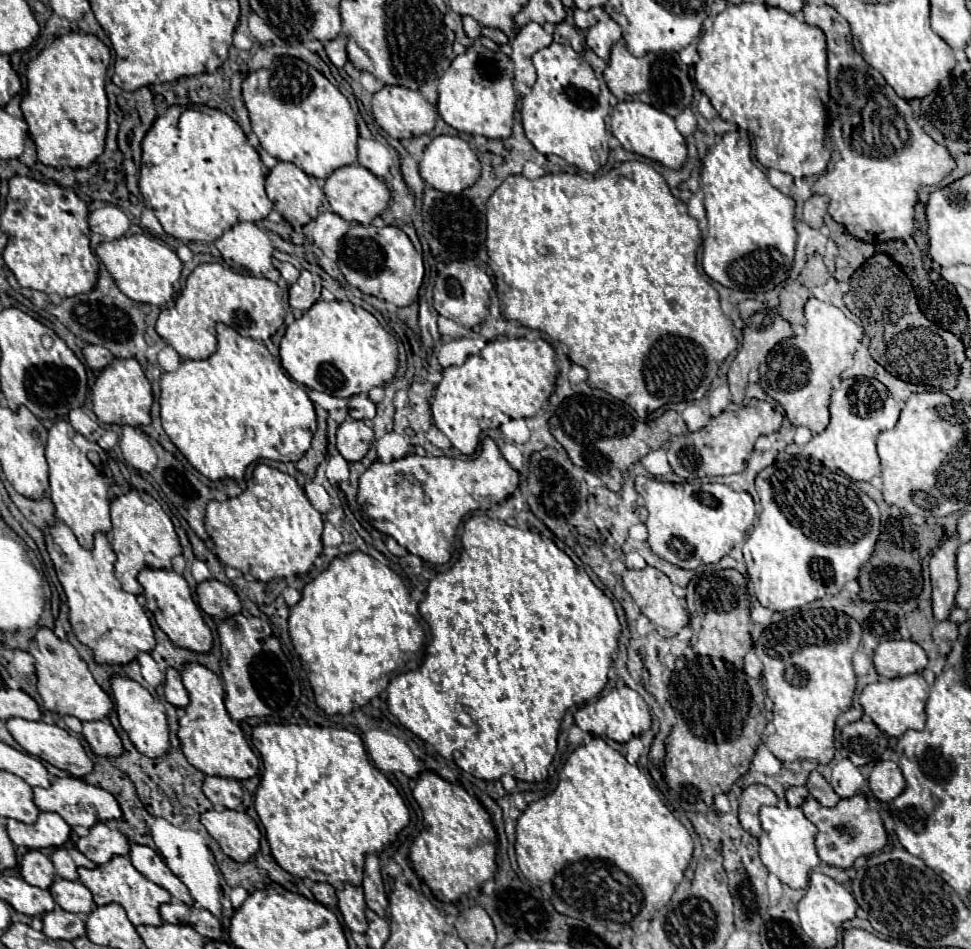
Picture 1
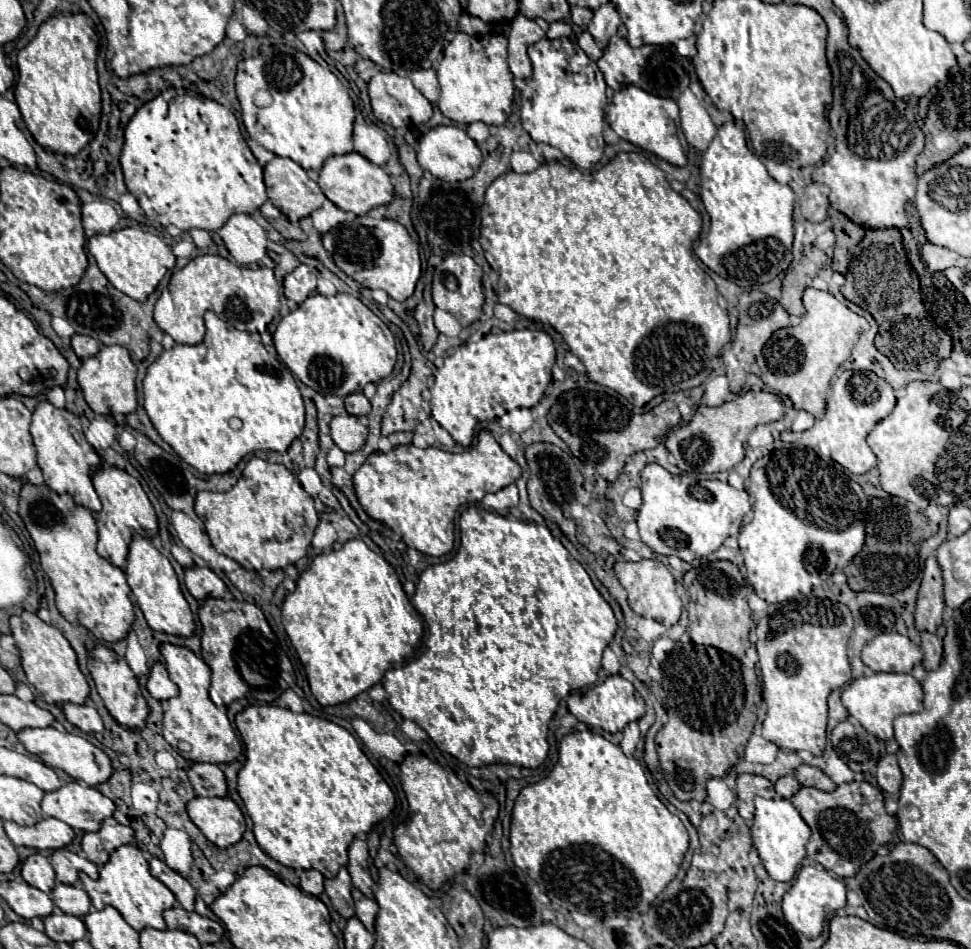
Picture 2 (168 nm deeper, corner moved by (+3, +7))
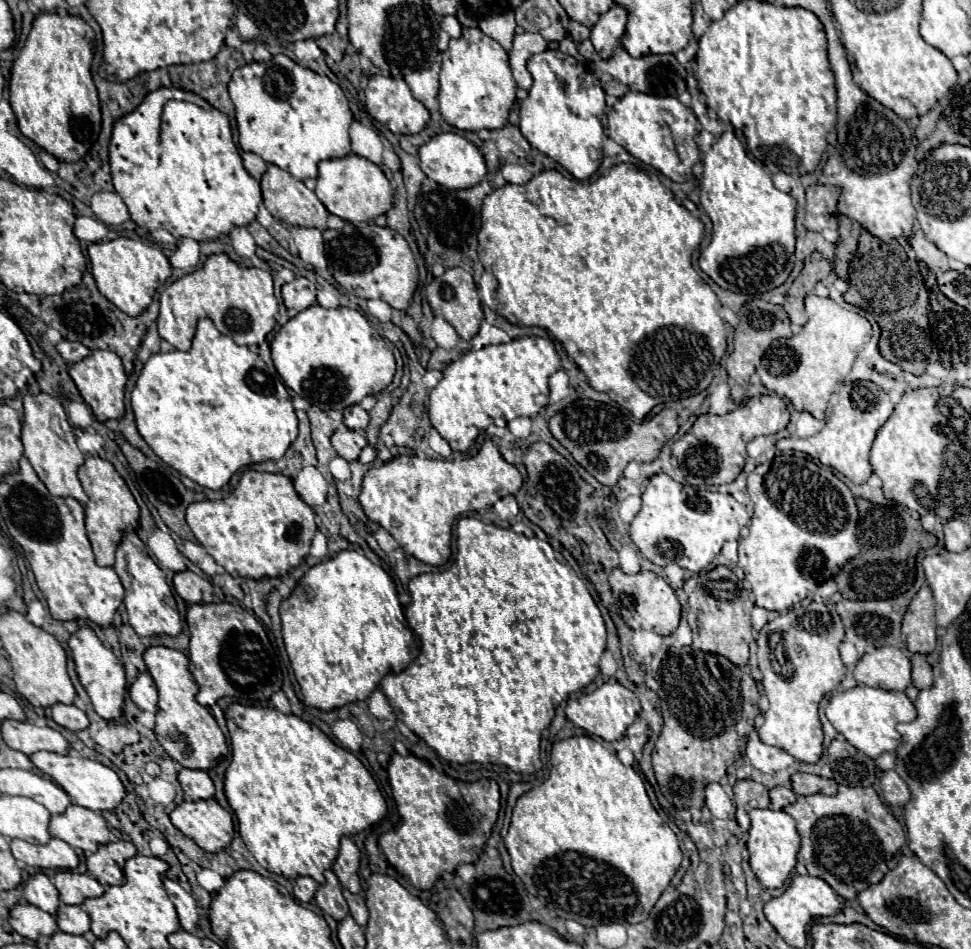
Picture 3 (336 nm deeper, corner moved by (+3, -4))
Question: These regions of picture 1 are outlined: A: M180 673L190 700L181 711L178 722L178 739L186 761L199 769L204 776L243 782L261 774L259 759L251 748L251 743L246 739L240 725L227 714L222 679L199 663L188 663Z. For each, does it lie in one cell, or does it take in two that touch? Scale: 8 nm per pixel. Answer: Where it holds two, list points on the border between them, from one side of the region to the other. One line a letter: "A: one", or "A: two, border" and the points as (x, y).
A: one

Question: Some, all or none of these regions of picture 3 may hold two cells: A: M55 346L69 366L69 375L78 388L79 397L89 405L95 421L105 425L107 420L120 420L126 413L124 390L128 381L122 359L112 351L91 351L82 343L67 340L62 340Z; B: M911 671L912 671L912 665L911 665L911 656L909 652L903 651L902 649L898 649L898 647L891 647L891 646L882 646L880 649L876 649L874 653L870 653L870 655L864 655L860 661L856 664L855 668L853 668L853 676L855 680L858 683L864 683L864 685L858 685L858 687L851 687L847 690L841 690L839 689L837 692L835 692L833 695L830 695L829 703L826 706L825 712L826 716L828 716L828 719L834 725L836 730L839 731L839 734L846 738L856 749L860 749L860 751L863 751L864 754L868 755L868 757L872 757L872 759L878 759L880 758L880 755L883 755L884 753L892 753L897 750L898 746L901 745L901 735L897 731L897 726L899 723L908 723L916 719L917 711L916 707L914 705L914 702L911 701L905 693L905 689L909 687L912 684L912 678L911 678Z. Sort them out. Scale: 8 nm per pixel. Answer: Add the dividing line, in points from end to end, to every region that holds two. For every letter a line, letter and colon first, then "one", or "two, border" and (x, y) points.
A: two, border (91, 351), (86, 358), (82, 358), (69, 366)
B: two, border (864, 685), (884, 688), (904, 691)

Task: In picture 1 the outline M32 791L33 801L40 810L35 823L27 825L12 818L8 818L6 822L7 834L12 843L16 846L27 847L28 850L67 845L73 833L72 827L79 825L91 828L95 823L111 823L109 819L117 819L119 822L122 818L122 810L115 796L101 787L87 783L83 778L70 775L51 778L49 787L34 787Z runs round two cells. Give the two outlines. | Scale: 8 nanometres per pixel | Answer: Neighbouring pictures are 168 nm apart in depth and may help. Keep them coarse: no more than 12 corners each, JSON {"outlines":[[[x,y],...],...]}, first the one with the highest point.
{"outlines":[[[70,775],[34,787],[40,811],[71,827],[122,818],[115,796]],[[40,811],[32,825],[8,818],[12,843],[28,850],[67,845],[72,827]]]}

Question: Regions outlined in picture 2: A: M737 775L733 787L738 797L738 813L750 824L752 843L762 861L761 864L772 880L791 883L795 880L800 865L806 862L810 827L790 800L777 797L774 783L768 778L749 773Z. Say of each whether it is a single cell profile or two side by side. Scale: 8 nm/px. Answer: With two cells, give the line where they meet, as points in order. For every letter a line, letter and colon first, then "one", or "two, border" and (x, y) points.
A: two, border (776, 797), (767, 798), (757, 795), (752, 800), (754, 812), (750, 823)

